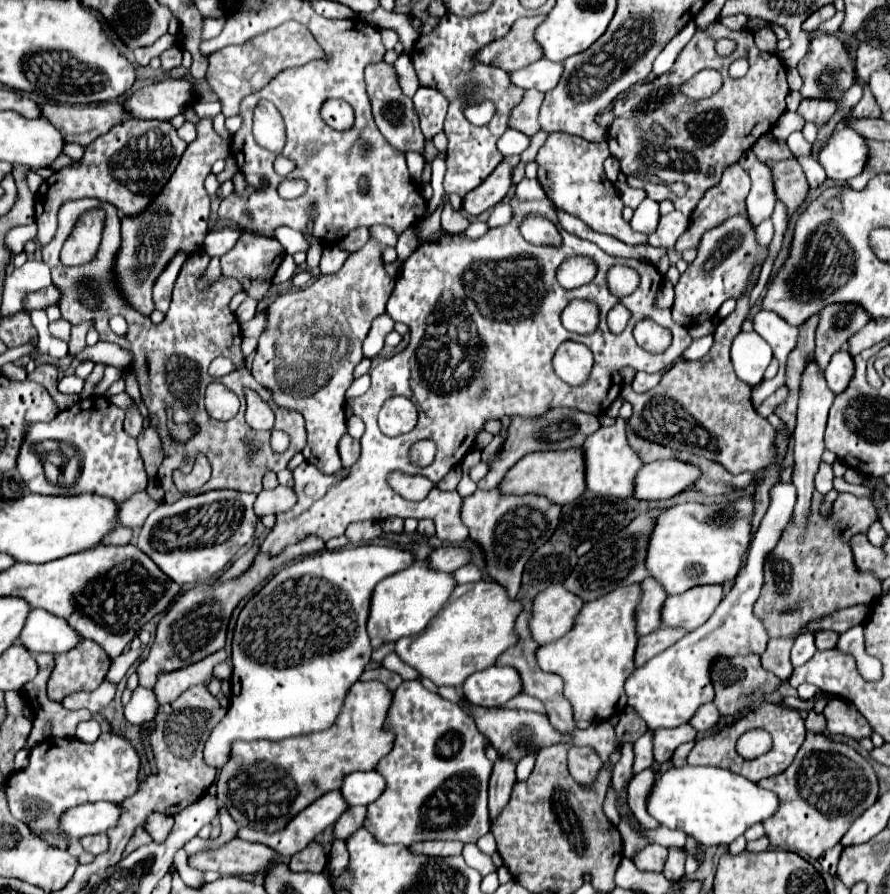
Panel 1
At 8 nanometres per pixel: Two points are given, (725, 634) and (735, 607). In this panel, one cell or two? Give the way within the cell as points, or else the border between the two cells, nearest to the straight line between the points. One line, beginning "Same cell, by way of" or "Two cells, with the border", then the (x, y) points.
Same cell, by way of (737, 627)

